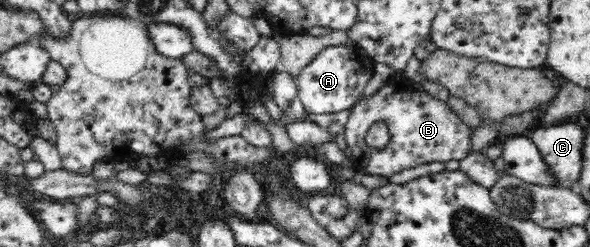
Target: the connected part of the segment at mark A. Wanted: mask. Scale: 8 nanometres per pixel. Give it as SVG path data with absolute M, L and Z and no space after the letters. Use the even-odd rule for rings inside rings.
M352 40L320 50L315 59L294 78L297 96L305 112L334 114L342 110L351 110L364 97L364 88L374 72L374 66L375 63L368 58L365 50Z

